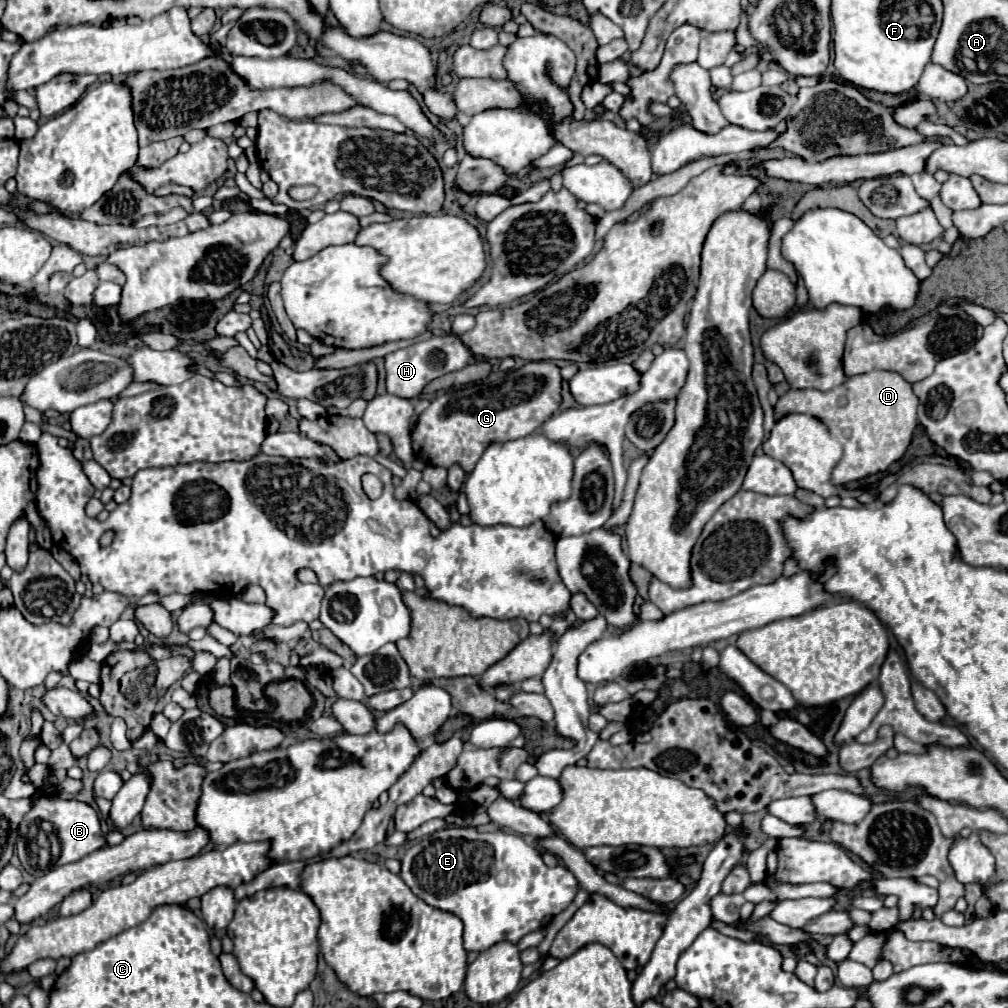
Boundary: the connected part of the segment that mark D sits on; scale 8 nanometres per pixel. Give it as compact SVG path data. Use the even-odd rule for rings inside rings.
M872 370L846 378L842 386L836 386L828 392L820 390L788 390L780 396L774 406L774 416L780 418L788 412L808 412L820 418L832 434L836 434L844 446L844 456L832 472L832 484L842 486L852 480L866 478L876 472L884 472L892 462L904 456L910 446L914 428L918 426L916 418L918 398L912 392L912 384L906 382L900 374L888 370ZM846 398L842 406L840 400Z

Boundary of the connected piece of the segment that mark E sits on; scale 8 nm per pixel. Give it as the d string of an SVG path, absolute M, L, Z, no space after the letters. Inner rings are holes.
M444 828L430 836L424 836L420 842L410 846L402 858L402 880L406 886L420 896L426 904L452 912L464 922L464 948L468 952L484 952L496 942L508 940L518 942L524 934L544 928L558 912L562 912L576 896L578 882L566 866L558 864L554 868L542 862L542 856L536 848L528 846L522 836L508 834L502 830L496 832L478 832L476 828Z

